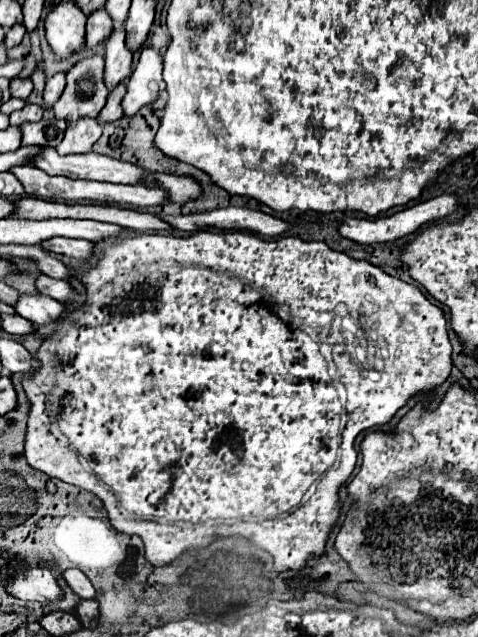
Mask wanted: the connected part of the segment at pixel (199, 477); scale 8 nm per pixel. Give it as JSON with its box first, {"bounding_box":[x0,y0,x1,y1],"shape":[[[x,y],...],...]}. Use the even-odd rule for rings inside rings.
{"bounding_box":[22,231,452,571],"shape":[[[196,231],[196,233],[188,235],[188,237],[174,237],[174,235],[136,235],[136,237],[124,239],[122,243],[118,243],[118,245],[114,245],[114,247],[108,247],[108,249],[104,251],[104,257],[102,257],[90,271],[78,273],[76,277],[82,279],[82,281],[86,283],[86,287],[88,287],[88,299],[86,299],[84,307],[80,307],[80,311],[68,313],[68,317],[66,317],[66,319],[62,321],[62,325],[58,327],[60,331],[50,337],[50,339],[54,341],[54,351],[52,351],[52,341],[50,341],[50,339],[46,339],[46,341],[42,343],[40,353],[38,353],[38,357],[40,357],[40,361],[42,361],[42,369],[26,376],[22,381],[27,397],[32,401],[32,411],[30,411],[30,419],[28,419],[28,433],[26,433],[26,443],[24,443],[24,455],[26,455],[28,463],[30,463],[34,469],[40,469],[40,471],[44,471],[44,473],[50,475],[50,477],[58,477],[58,479],[62,479],[62,481],[66,481],[66,483],[78,485],[78,487],[82,487],[82,489],[88,489],[88,491],[96,493],[100,499],[104,499],[104,507],[106,507],[106,511],[108,511],[108,517],[112,519],[112,525],[114,525],[118,531],[122,531],[122,533],[140,535],[142,541],[144,541],[144,545],[146,545],[146,559],[148,559],[152,565],[166,565],[166,563],[174,561],[182,551],[186,551],[186,549],[190,549],[190,547],[204,547],[204,545],[208,545],[208,543],[211,543],[214,538],[218,536],[228,537],[237,534],[246,537],[246,539],[250,539],[250,541],[254,541],[256,545],[262,545],[264,549],[268,549],[268,551],[272,553],[272,557],[274,557],[274,569],[276,569],[276,571],[302,569],[304,563],[306,563],[306,559],[308,559],[310,555],[324,553],[324,545],[326,545],[328,533],[330,533],[330,529],[332,529],[332,525],[336,523],[336,517],[338,517],[338,511],[330,511],[330,509],[324,511],[324,509],[322,509],[322,507],[324,507],[324,501],[326,501],[326,503],[328,503],[328,501],[332,503],[332,499],[322,499],[322,497],[324,497],[322,493],[320,493],[320,497],[318,497],[322,503],[310,501],[313,495],[318,495],[317,490],[320,489],[318,485],[320,485],[320,483],[326,483],[326,487],[332,487],[332,493],[334,493],[334,507],[338,507],[338,487],[350,477],[350,473],[354,471],[354,465],[356,465],[354,439],[358,437],[358,433],[388,423],[388,421],[394,417],[394,413],[396,413],[414,393],[430,391],[430,389],[438,387],[442,381],[446,381],[446,377],[450,375],[450,369],[452,369],[452,361],[450,361],[452,345],[450,345],[450,337],[448,337],[448,321],[446,321],[446,317],[444,317],[444,311],[442,311],[438,305],[432,305],[432,303],[426,299],[426,295],[424,295],[416,285],[406,283],[406,281],[402,281],[402,279],[396,279],[396,277],[384,273],[380,267],[376,267],[376,265],[372,265],[372,263],[368,263],[368,261],[358,261],[358,259],[348,257],[346,253],[332,251],[326,243],[308,243],[308,241],[302,241],[302,239],[298,239],[298,237],[280,237],[278,241],[276,241],[276,239],[266,241],[266,239],[260,239],[258,235],[250,235],[250,233],[242,233],[242,231],[236,231],[236,233]],[[356,327],[361,327],[361,333],[363,333],[361,338],[354,337],[354,329],[356,329]],[[48,377],[54,377],[52,381],[56,381],[56,383],[54,383],[56,387],[54,387],[54,395],[52,395],[52,397],[50,397],[50,393],[46,393],[46,391],[42,389],[42,385],[50,383]],[[50,401],[54,401],[56,409],[58,409],[58,403],[62,405],[62,411],[56,411],[56,417],[58,417],[58,421],[60,421],[62,433],[66,433],[66,437],[68,437],[68,443],[66,443],[66,445],[60,443],[60,441],[52,435],[52,431],[50,431],[50,415],[46,413],[46,405],[48,405]]]}

